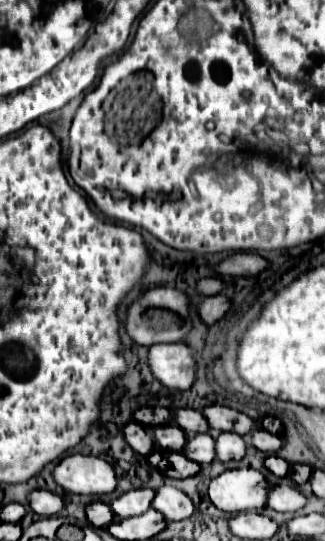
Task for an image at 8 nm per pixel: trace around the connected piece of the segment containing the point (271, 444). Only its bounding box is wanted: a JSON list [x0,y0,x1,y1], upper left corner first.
[250,428,282,452]

